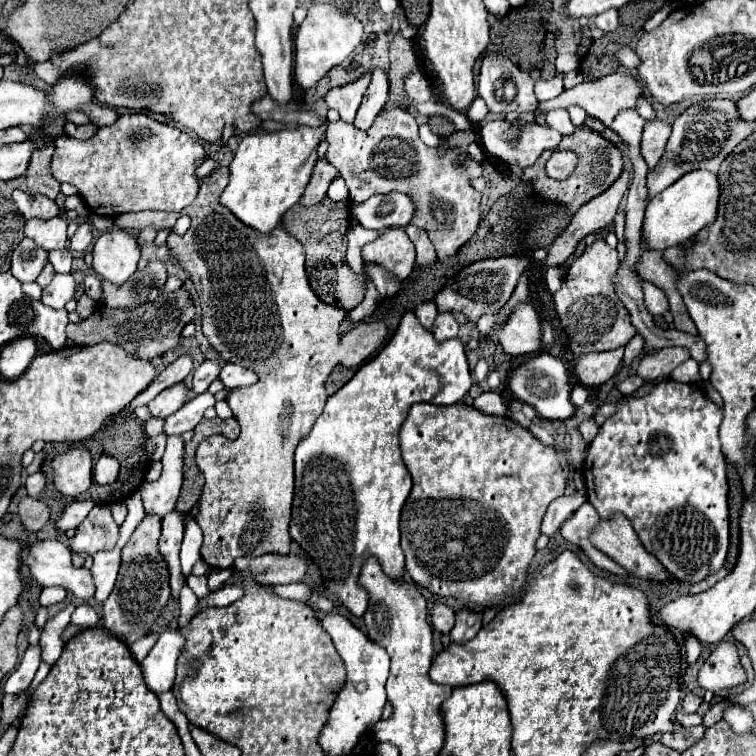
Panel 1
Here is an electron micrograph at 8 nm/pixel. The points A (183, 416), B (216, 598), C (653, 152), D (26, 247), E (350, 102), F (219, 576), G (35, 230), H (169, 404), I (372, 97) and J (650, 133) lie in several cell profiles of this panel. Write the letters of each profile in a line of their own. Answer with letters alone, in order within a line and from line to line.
A
B
C J
D
E
F
G
H
I

